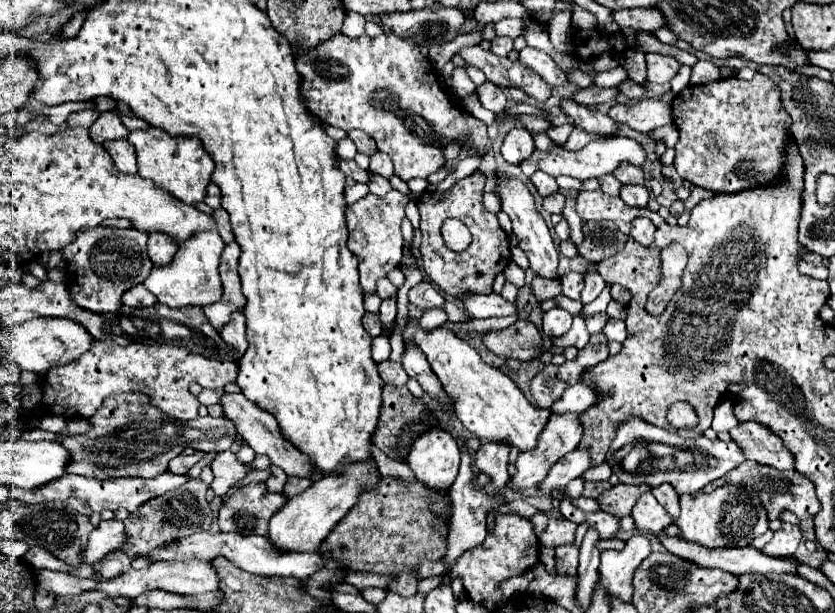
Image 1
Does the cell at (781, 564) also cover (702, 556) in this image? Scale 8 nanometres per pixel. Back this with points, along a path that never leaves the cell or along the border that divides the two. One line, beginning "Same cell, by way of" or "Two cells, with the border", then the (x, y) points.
Same cell, by way of (742, 564)

